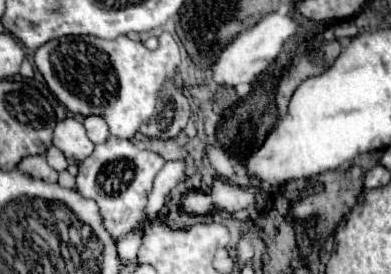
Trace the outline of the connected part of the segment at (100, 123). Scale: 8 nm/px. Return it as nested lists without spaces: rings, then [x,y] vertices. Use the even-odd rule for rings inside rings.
[[[87,116],[83,118],[83,126],[87,130],[87,136],[93,144],[101,144],[109,138],[109,128],[107,122],[101,116]]]

